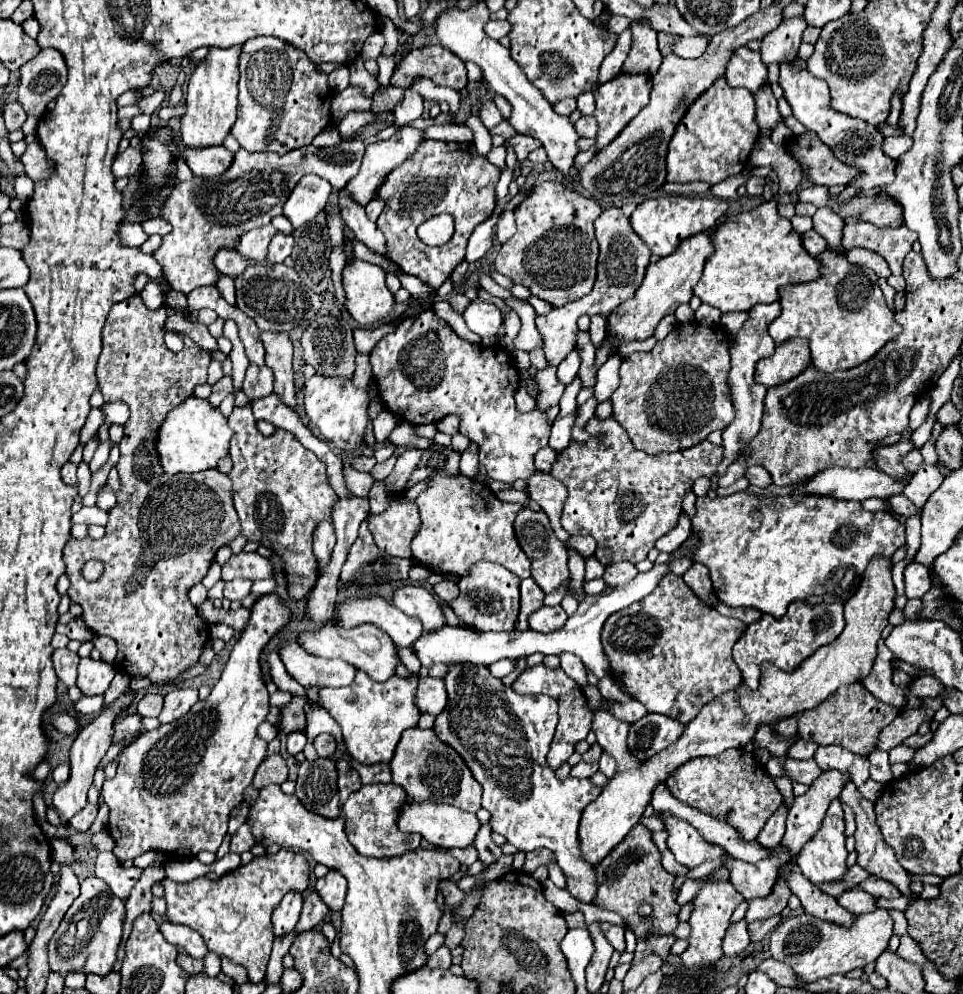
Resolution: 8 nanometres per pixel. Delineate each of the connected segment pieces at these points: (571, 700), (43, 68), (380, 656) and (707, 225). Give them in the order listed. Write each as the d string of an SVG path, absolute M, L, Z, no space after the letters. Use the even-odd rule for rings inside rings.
M540 663L540 665L528 667L524 673L520 673L518 679L512 683L512 689L518 691L520 695L548 695L548 697L560 701L560 725L556 727L554 741L552 741L550 751L546 755L546 761L550 763L550 767L558 769L574 753L576 743L586 739L586 735L588 735L588 731L592 727L592 719L594 717L592 717L592 711L586 705L582 687L574 679L570 679L560 667L558 669L550 669L544 663Z
M42 49L20 67L18 101L28 115L42 115L66 83L66 63L58 49Z
M326 625L322 629L312 629L300 633L298 643L312 655L326 657L326 659L344 659L352 665L356 665L360 671L366 671L370 679L374 681L386 681L392 675L396 675L396 665L400 665L398 647L392 643L392 639L380 631L374 625L358 625L354 629L336 629L334 625ZM390 647L396 647L396 651L390 651Z
M664 195L664 197L658 197L658 199L642 201L634 209L634 213L630 217L630 223L632 223L632 229L636 231L636 235L648 245L648 249L654 255L666 257L676 249L676 245L682 239L712 229L716 225L718 217L726 213L726 209L728 209L728 201L724 201L724 199L720 201L720 199L714 199L714 197Z

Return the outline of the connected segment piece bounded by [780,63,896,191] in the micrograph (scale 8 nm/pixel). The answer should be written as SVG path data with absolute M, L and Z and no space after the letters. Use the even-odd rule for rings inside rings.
M790 63L780 65L780 87L784 89L784 97L794 109L794 117L810 131L818 133L818 137L832 149L836 159L842 163L856 167L860 173L856 179L850 181L850 185L858 187L860 191L872 191L874 187L884 187L894 181L894 171L896 171L896 161L890 159L882 151L884 135L880 133L878 127L870 127L868 123L862 123L860 119L842 115L830 107L830 91L828 85L822 79L812 77L808 71L794 71Z

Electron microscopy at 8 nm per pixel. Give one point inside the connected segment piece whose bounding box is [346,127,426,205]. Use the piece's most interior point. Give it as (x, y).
(380, 158)

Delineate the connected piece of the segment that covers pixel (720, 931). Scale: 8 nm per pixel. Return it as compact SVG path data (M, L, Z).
M718 881L702 887L698 895L694 897L694 911L690 917L692 933L688 937L688 949L682 953L682 961L686 967L706 967L714 965L722 959L722 941L726 933L726 927L730 925L732 911L744 901L744 897L732 887L730 881Z

